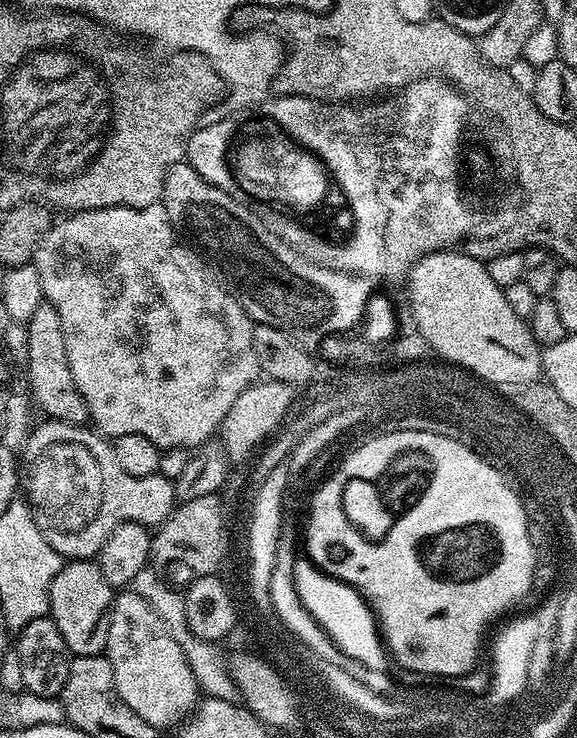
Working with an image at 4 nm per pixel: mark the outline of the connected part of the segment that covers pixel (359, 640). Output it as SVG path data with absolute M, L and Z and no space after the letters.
M297 556L294 558L294 582L304 608L349 661L357 660L364 670L378 670L390 674L390 656L376 644L376 630L380 630L378 622L382 620L382 616L378 614L372 599L364 596L363 589L354 586L352 580L345 576L336 575L334 572L324 574L316 562L302 562Z

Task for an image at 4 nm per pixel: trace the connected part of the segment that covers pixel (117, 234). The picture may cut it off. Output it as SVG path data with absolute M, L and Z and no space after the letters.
M157 202L145 208L95 208L74 212L60 219L53 223L46 238L42 238L34 263L38 278L42 278L45 301L52 304L62 318L62 334L66 342L70 374L74 374L74 386L78 386L78 394L86 402L91 423L108 438L122 434L142 434L142 438L150 438L150 442L154 442L161 450L195 450L201 444L209 443L219 433L220 424L226 418L230 406L234 406L238 394L242 394L242 390L249 388L257 379L258 369L252 341L254 321L242 310L228 289L212 275L212 269L205 264L199 251L181 239L169 222L163 203Z

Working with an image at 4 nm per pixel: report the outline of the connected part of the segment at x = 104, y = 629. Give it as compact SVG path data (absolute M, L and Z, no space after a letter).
M95 559L68 560L60 567L48 591L48 610L72 656L98 656L107 649L113 599L114 590L110 582L102 578L102 570Z

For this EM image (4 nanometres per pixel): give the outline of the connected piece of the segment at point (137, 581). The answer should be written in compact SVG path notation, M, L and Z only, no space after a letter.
M143 568L134 574L134 578L128 585L129 589L143 598L150 605L151 609L163 620L170 638L177 642L182 649L183 657L195 676L196 685L203 695L214 698L222 698L223 701L230 701L237 697L236 686L228 674L225 657L221 656L218 649L211 641L198 638L186 625L186 608L183 595L169 585L156 573L149 572Z

